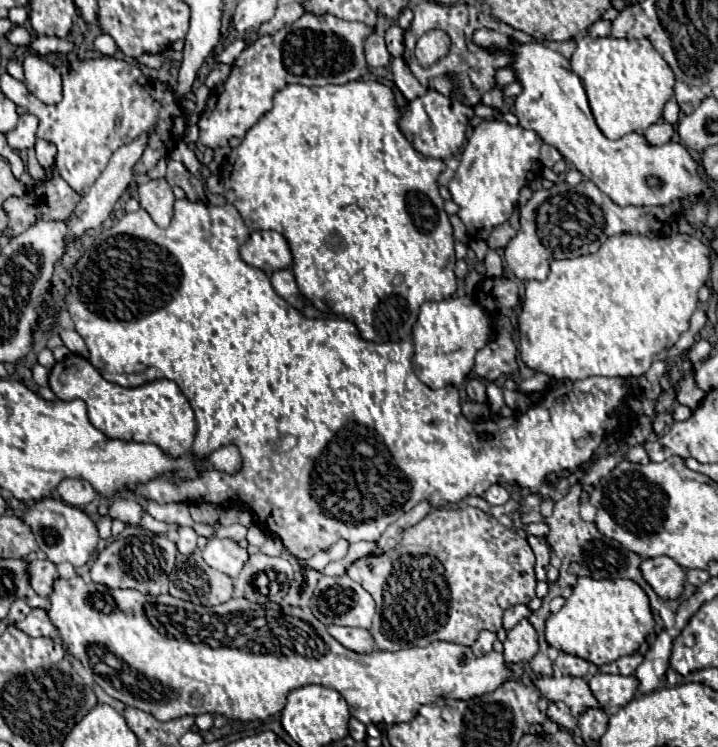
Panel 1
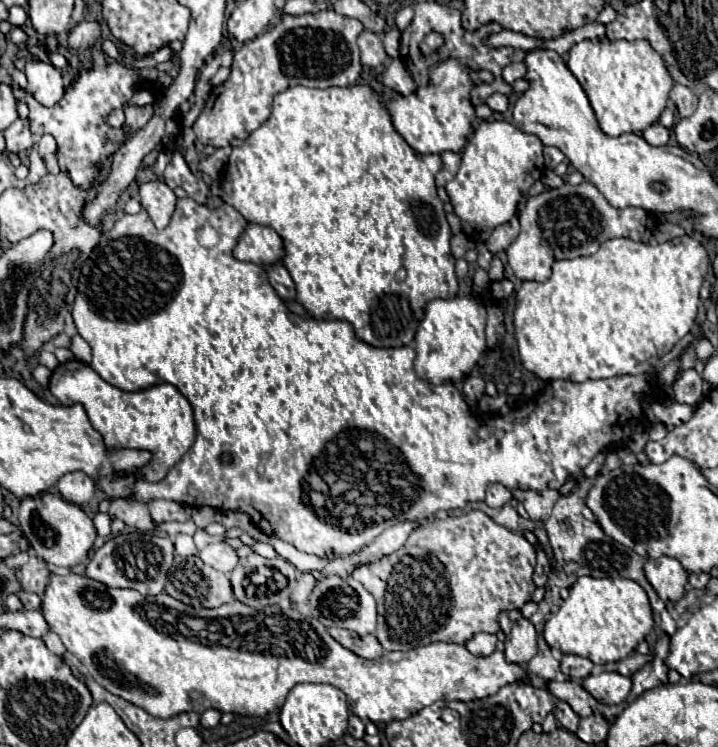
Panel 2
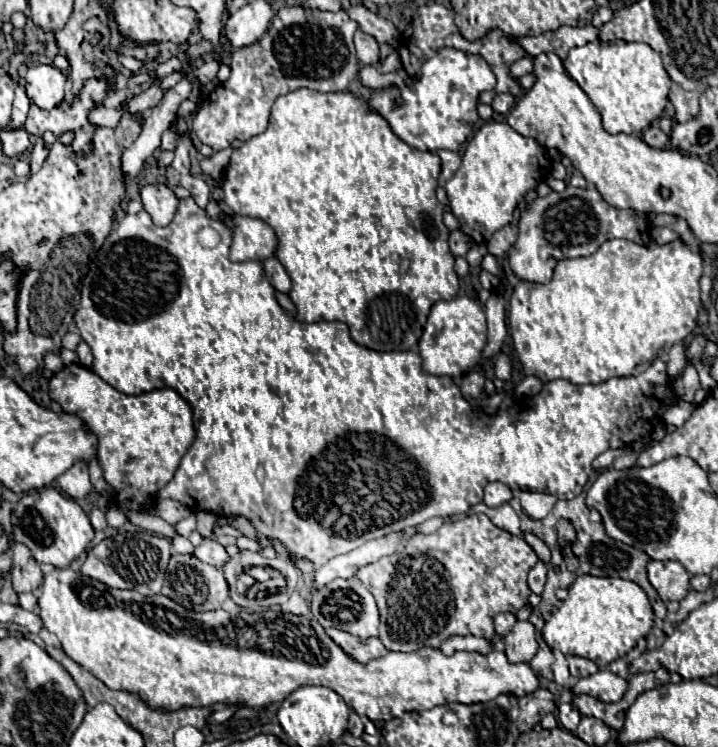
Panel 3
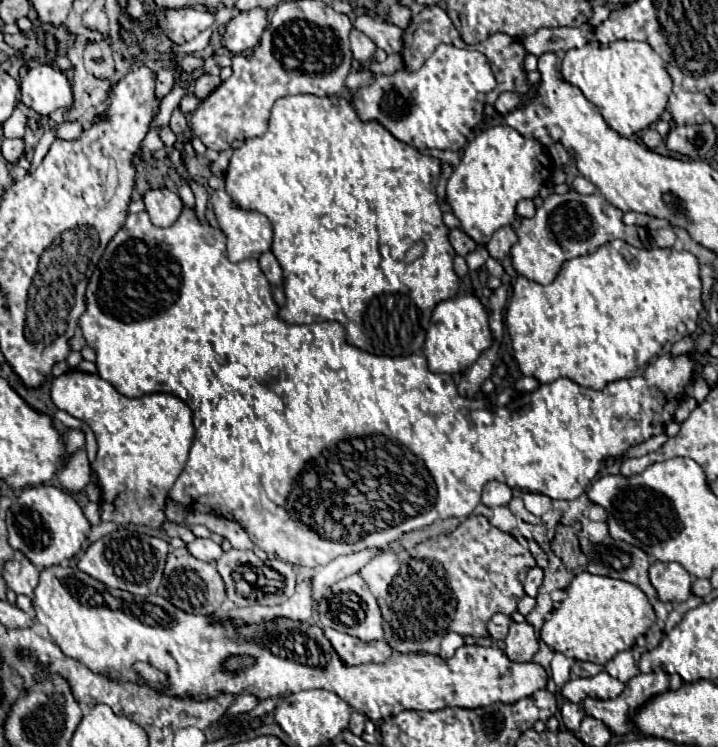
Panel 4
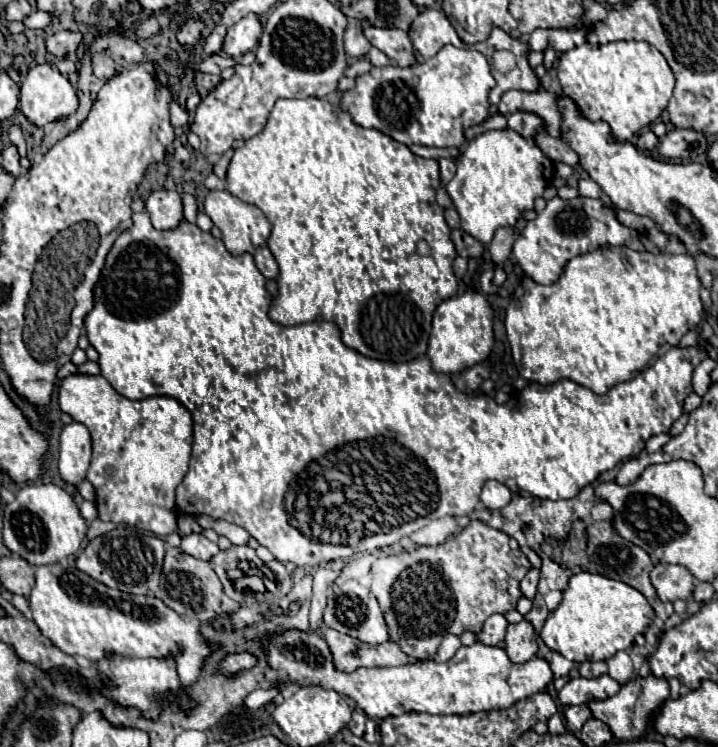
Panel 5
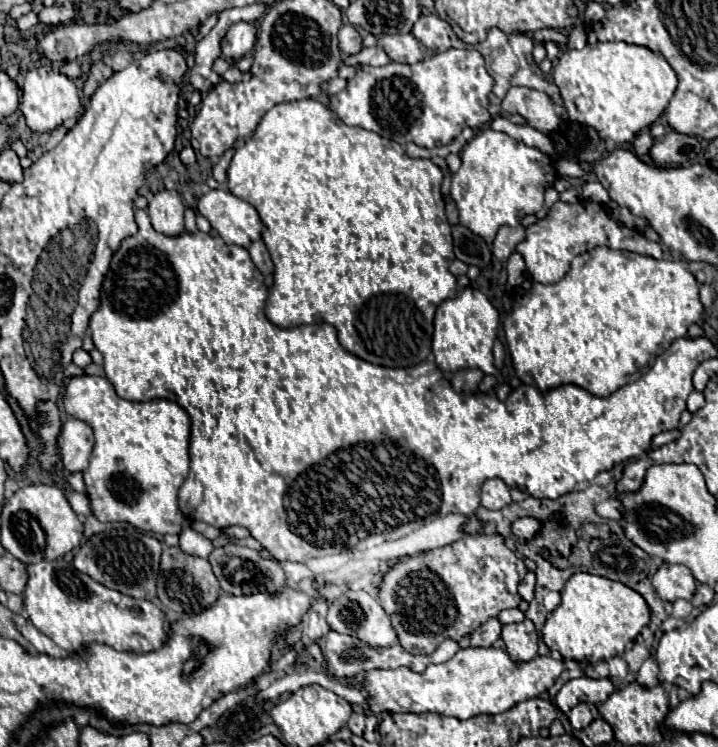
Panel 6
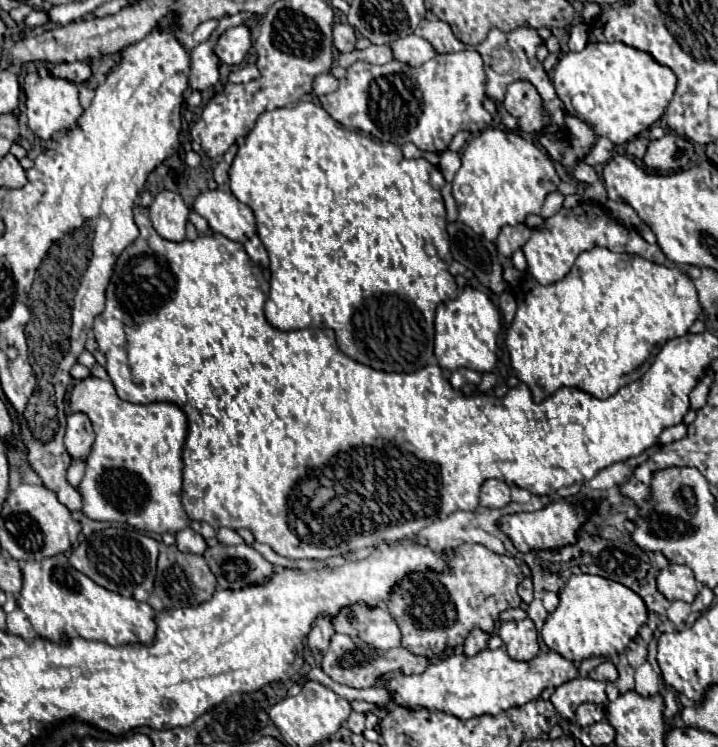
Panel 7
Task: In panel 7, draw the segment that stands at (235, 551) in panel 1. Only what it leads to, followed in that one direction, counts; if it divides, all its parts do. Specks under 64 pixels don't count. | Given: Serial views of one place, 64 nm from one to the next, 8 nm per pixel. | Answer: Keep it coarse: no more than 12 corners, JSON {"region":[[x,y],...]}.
{"region":[[192,528],[176,534],[178,550],[204,554],[206,540]]}

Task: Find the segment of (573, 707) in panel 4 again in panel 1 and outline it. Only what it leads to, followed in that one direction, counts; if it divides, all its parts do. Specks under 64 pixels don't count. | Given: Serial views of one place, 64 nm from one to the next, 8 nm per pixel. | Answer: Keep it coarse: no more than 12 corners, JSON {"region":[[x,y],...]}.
{"region":[[550,702],[546,708],[548,720],[576,730],[576,718],[562,702]]}

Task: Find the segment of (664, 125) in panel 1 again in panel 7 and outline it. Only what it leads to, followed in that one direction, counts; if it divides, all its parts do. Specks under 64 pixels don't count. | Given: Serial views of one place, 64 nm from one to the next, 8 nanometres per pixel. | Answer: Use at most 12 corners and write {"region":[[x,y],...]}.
{"region":[[638,136],[626,144],[626,154],[642,160],[648,138]]}

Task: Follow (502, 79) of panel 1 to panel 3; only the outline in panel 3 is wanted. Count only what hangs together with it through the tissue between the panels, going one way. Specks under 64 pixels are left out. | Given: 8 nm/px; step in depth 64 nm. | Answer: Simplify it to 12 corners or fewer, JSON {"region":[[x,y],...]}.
{"region":[[530,56],[514,62],[510,68],[512,78],[532,72]]}

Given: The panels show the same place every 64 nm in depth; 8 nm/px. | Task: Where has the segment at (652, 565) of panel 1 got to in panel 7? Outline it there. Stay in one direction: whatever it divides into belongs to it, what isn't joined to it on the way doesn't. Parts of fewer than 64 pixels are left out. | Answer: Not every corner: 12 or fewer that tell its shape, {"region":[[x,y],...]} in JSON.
{"region":[[682,564],[660,570],[656,586],[668,600],[692,602],[700,592]]}

